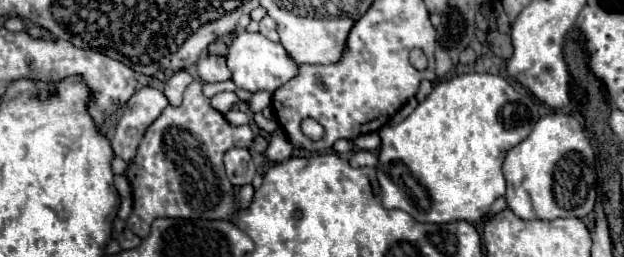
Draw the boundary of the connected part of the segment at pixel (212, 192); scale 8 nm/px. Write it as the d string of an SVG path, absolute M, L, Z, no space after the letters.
M194 81L184 93L182 105L168 105L162 115L146 129L136 157L128 163L126 179L132 187L134 209L126 225L144 239L156 217L182 219L232 219L234 189L224 173L222 155L234 147L252 147L248 125L230 125L202 93L202 83Z

